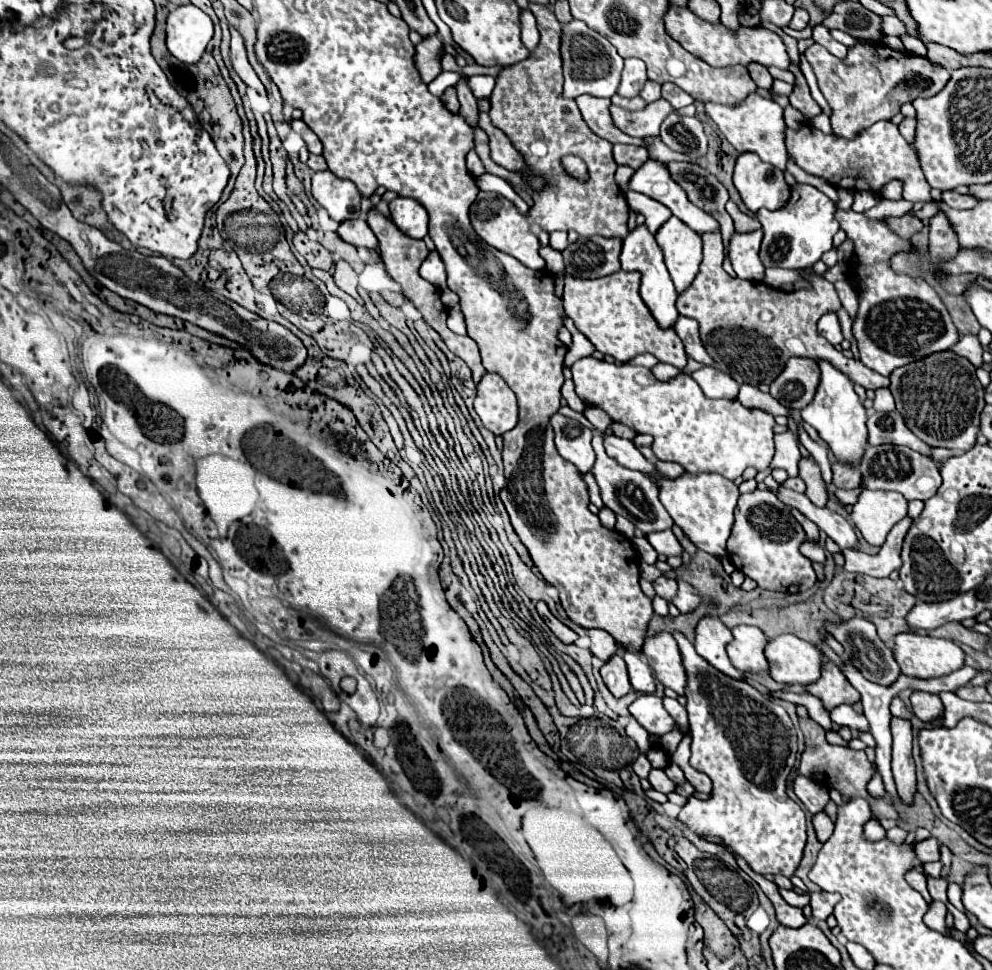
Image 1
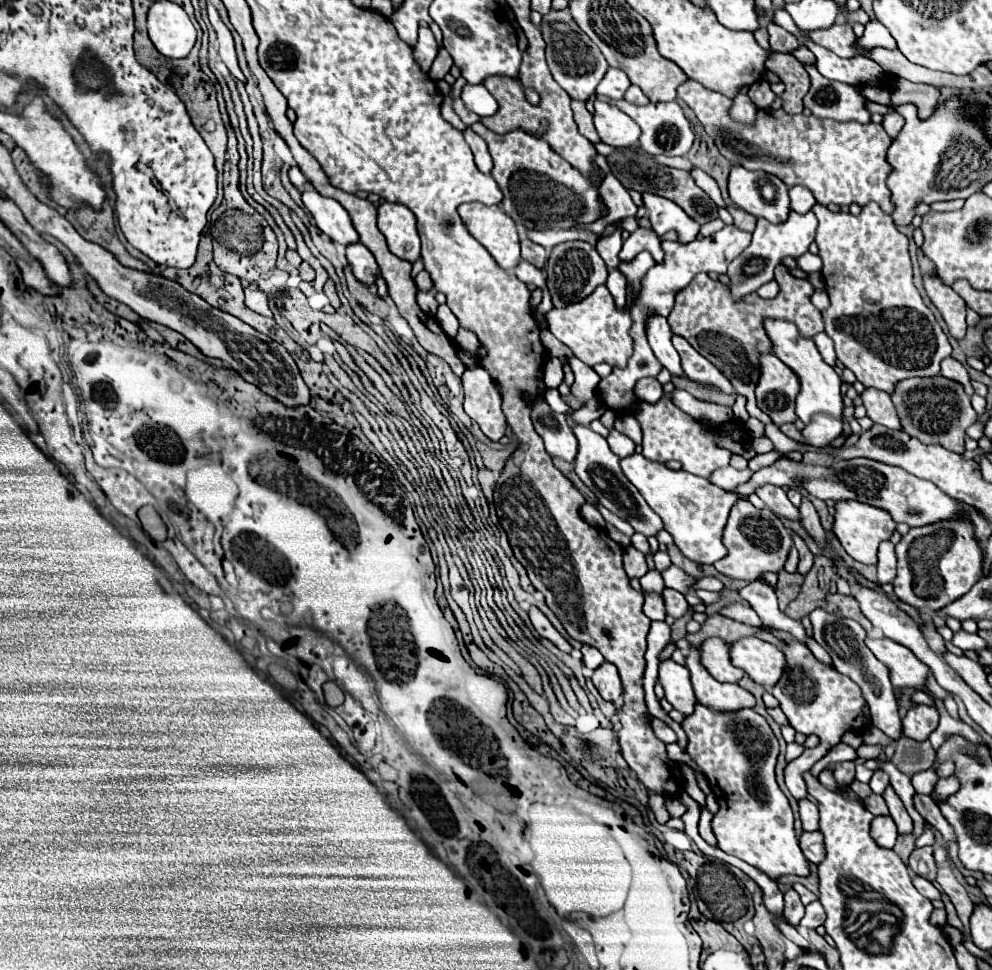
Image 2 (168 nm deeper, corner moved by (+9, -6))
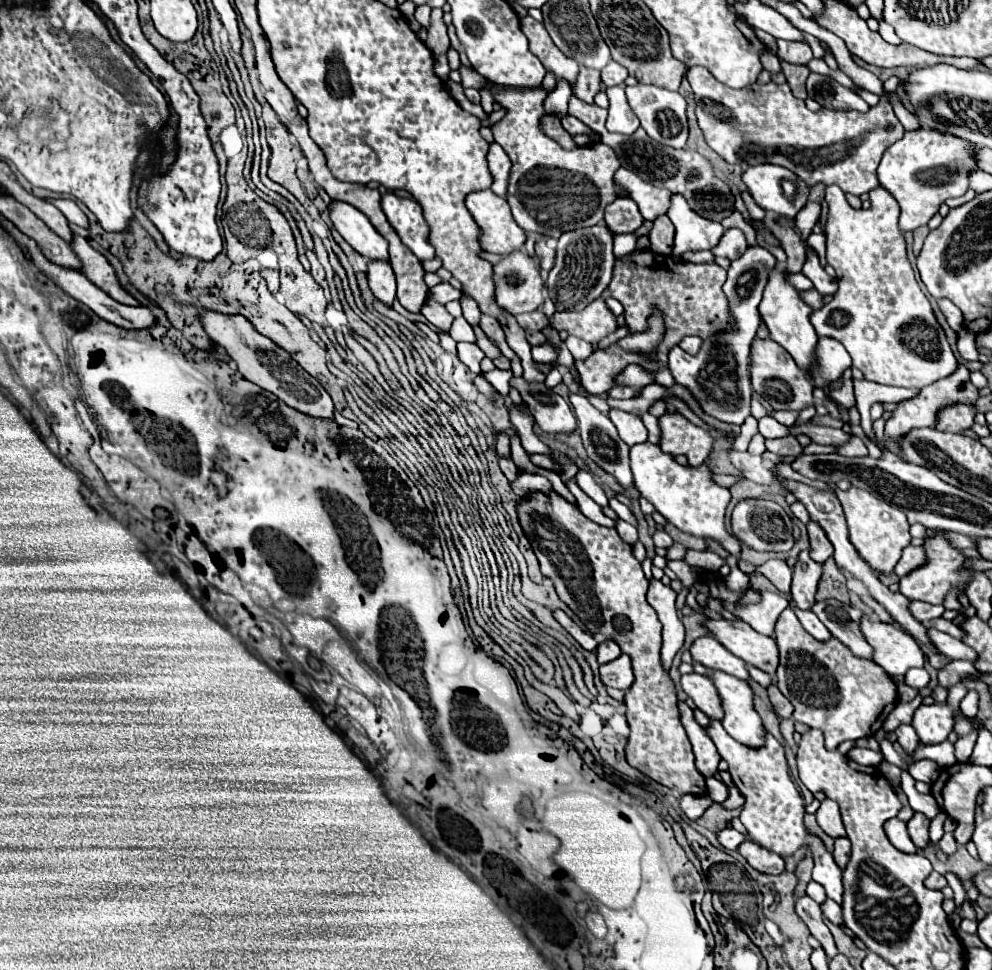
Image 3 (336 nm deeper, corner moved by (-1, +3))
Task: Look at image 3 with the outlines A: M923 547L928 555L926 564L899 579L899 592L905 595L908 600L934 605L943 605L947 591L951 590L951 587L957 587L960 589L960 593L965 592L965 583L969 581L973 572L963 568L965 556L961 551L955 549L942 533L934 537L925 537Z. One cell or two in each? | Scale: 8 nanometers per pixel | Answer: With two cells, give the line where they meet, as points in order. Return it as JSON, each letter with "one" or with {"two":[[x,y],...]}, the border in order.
{"A":"one"}

